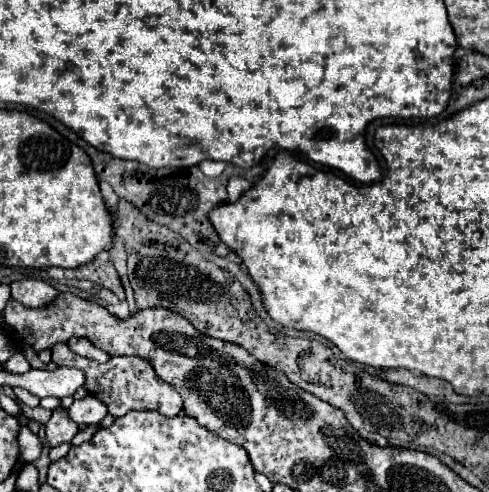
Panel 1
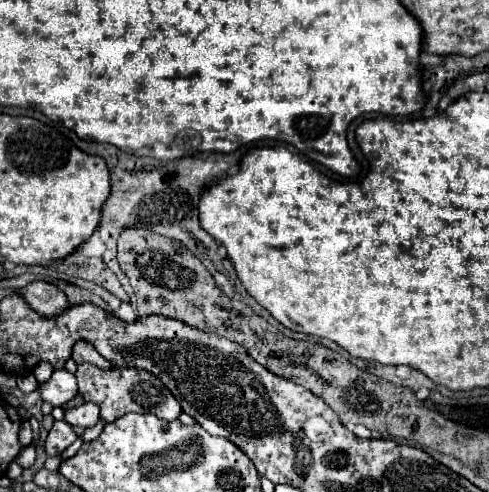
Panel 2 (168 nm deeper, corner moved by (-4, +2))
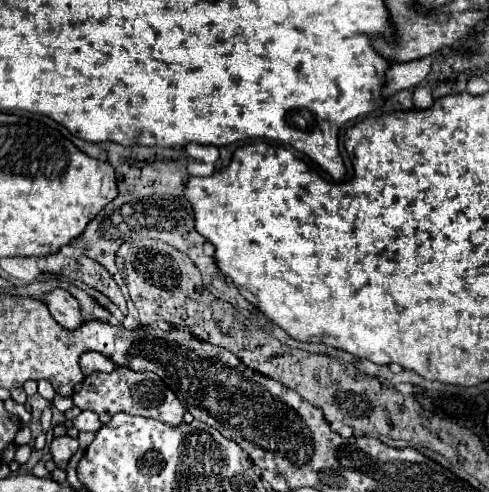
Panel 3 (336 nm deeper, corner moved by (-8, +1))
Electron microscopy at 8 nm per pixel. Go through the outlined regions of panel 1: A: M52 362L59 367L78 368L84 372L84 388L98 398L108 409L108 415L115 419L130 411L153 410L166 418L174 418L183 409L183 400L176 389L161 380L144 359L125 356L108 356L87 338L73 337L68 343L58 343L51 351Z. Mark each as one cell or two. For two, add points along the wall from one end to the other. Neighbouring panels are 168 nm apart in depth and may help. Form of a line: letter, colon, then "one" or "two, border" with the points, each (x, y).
A: two, border (67, 343), (78, 355), (93, 359), (96, 362), (104, 362), (110, 356)

